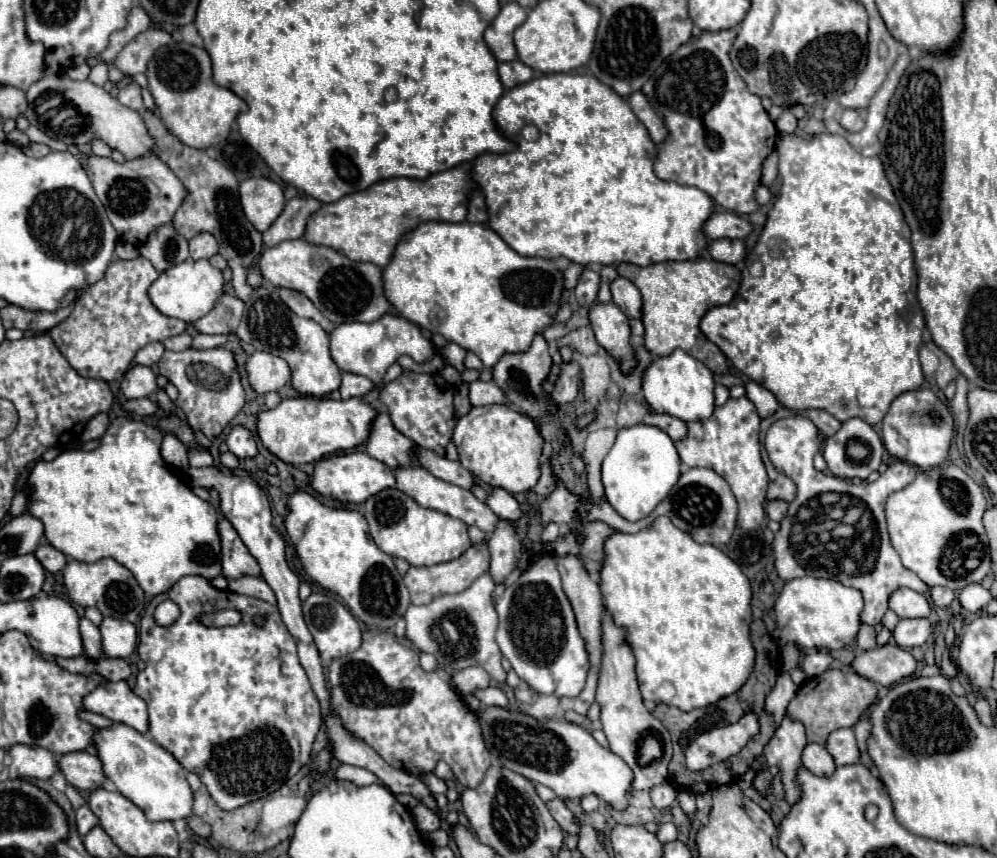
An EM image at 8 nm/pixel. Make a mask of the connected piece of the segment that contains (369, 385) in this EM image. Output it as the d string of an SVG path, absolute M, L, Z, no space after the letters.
M343 372L343 382L341 382L339 392L341 392L341 398L347 400L347 398L353 398L353 396L365 396L373 388L375 388L375 384L369 378L359 376L359 374Z

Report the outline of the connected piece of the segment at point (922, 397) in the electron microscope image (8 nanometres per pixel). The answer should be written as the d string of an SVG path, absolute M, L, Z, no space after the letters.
M919 388L913 392L903 392L901 396L895 398L887 416L883 418L881 436L887 452L897 460L905 460L923 470L937 468L947 460L951 442L955 436L953 414L947 408L947 404L943 404L937 398L937 394L931 390Z

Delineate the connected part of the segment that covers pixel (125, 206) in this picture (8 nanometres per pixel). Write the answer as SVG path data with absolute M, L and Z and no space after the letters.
M89 156L87 160L93 172L91 182L97 198L105 206L107 216L115 226L119 238L133 246L145 244L149 232L153 232L161 224L171 222L177 208L187 196L183 182L157 156L127 160L125 164L117 164L111 158L99 156Z

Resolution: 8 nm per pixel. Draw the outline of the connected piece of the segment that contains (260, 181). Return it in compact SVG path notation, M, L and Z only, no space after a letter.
M247 178L239 184L239 200L247 220L265 232L281 214L285 200L283 190L269 178Z

